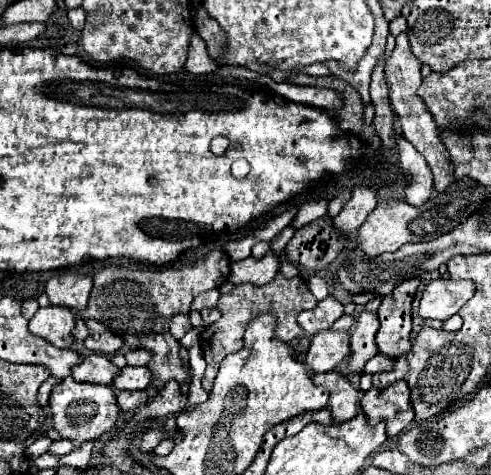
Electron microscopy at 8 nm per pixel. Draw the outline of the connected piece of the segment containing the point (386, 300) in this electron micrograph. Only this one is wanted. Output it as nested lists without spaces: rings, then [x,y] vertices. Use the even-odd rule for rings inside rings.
[[[410,278],[394,288],[388,296],[382,296],[382,304],[378,308],[380,330],[376,334],[378,350],[384,356],[396,358],[410,350],[410,330],[412,330],[412,300],[420,280]]]

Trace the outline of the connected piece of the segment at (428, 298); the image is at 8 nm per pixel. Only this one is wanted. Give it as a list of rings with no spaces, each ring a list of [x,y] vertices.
[[[432,280],[420,298],[420,318],[446,320],[460,312],[460,308],[474,294],[470,280]]]

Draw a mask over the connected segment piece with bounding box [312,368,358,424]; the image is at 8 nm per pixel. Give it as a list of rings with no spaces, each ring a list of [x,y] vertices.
[[[330,370],[330,372],[314,372],[312,374],[314,384],[326,386],[330,390],[330,410],[334,424],[346,422],[352,416],[358,414],[358,390],[348,382],[348,378],[340,370]]]

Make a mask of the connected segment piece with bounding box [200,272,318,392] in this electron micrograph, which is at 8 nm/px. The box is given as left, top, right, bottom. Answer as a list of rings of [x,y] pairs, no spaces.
[[[280,272],[276,274],[274,280],[270,280],[268,284],[264,286],[254,286],[254,284],[238,284],[234,286],[232,292],[228,294],[222,294],[220,300],[218,300],[218,310],[222,312],[222,318],[218,322],[214,322],[212,326],[204,328],[202,336],[200,336],[200,346],[202,346],[202,352],[204,352],[204,360],[206,360],[206,372],[204,372],[204,378],[202,378],[202,386],[206,392],[210,392],[212,388],[212,382],[216,378],[216,372],[220,368],[220,362],[242,348],[242,336],[244,336],[244,330],[246,330],[246,324],[258,316],[258,314],[274,314],[278,318],[278,328],[276,328],[276,334],[280,340],[284,342],[292,342],[294,338],[298,338],[302,334],[302,328],[300,324],[296,322],[298,318],[298,312],[306,310],[306,306],[316,306],[318,300],[312,296],[312,292],[308,290],[306,282],[296,276],[296,278],[284,278]]]

